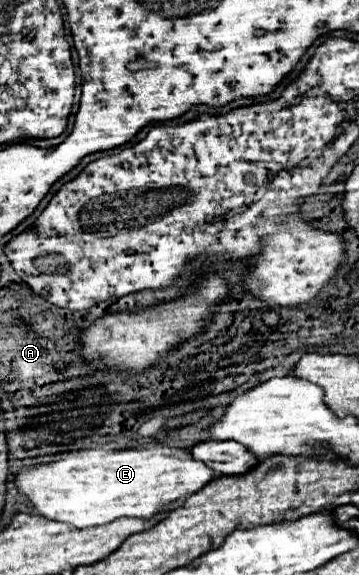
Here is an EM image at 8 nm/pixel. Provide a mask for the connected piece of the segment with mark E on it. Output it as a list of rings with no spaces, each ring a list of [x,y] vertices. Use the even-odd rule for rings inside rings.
[[[152,445],[146,449],[120,449],[120,451],[102,451],[90,449],[84,455],[72,455],[68,459],[56,459],[50,463],[38,463],[30,467],[22,467],[16,477],[16,489],[28,499],[34,513],[48,517],[52,521],[64,521],[78,529],[94,527],[110,523],[118,517],[142,517],[150,519],[158,511],[166,509],[170,503],[182,497],[190,497],[198,489],[202,489],[216,475],[202,463],[194,461],[188,449],[168,447],[168,445]]]

